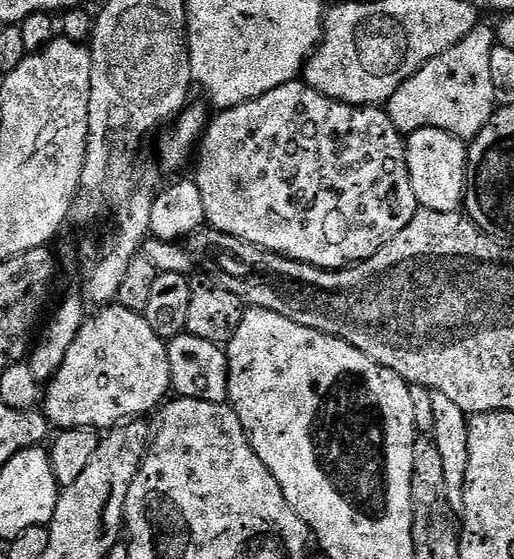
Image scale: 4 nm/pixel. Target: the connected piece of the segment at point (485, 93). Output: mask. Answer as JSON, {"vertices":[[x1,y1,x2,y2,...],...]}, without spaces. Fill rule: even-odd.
{"vertices":[[477,25,469,36,405,80,385,106,399,133,408,136,419,129,443,129,462,140,476,138,497,109,491,99,497,91,489,76,489,52,496,42,492,27]]}

